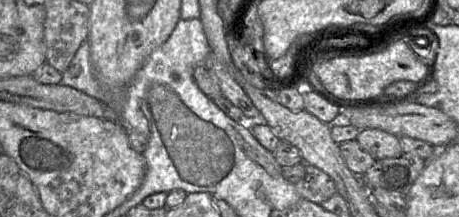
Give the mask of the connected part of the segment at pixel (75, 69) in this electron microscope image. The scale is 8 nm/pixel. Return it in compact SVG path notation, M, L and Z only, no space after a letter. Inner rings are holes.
M87 40L82 42L68 68L62 73L60 84L103 101L103 89L93 71L90 46Z

